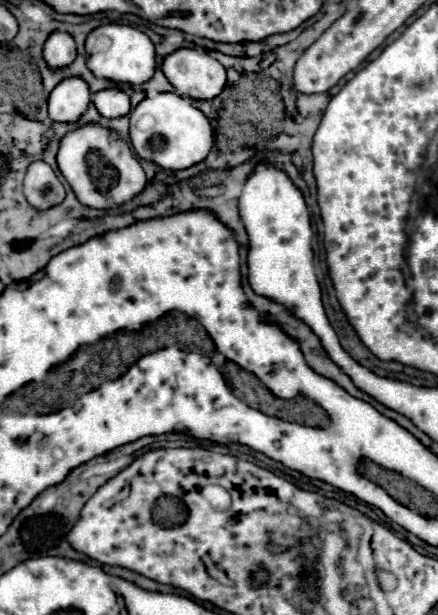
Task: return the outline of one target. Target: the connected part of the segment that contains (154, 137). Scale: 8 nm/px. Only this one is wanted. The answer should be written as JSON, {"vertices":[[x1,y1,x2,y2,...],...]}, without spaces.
{"vertices":[[154,93,130,113,130,141,140,159,168,171,188,169,206,159,214,145,214,133,206,115,176,93]]}

